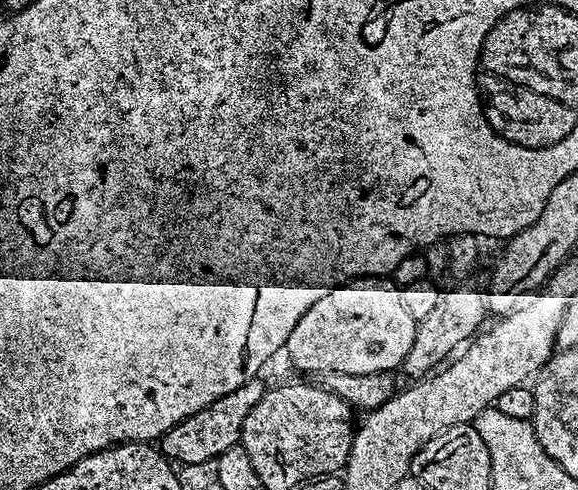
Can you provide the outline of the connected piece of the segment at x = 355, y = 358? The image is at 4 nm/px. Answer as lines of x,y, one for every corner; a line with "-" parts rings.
360,279
348,281
345,285
336,285
329,295
321,295
305,315
293,327
285,346
285,353
299,369
307,373
321,375
325,371
349,371
349,375
365,375
373,371
390,373
402,366
405,355
409,355
409,347
413,347
416,322
405,312
401,304
399,289
383,279

